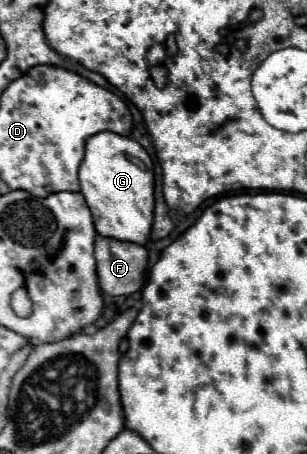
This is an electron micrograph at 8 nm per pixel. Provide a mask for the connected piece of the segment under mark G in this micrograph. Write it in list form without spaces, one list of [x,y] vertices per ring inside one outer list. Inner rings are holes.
[[[110,131],[92,135],[80,165],[80,187],[102,237],[146,245],[154,219],[154,171],[152,159],[140,143]]]

